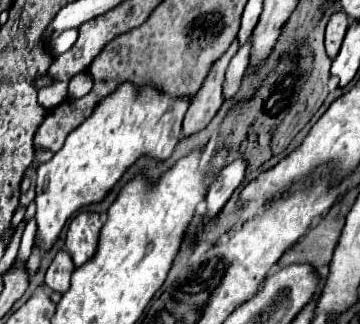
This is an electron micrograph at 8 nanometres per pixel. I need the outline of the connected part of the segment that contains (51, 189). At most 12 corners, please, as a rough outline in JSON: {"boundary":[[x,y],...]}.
{"boundary":[[121,84],[37,168],[37,248],[139,158],[165,162],[187,98]]}

